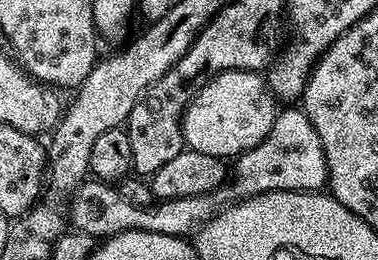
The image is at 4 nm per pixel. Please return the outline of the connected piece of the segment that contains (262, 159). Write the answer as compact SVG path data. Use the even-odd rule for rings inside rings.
M287 106L278 113L269 134L253 150L243 152L234 161L233 179L219 189L217 195L190 196L176 200L160 200L149 206L133 206L120 194L118 187L94 178L80 184L69 201L69 220L78 231L96 238L116 236L125 230L149 230L157 234L190 237L220 211L219 198L231 202L260 196L266 192L318 192L327 184L327 159L321 138L299 106Z

